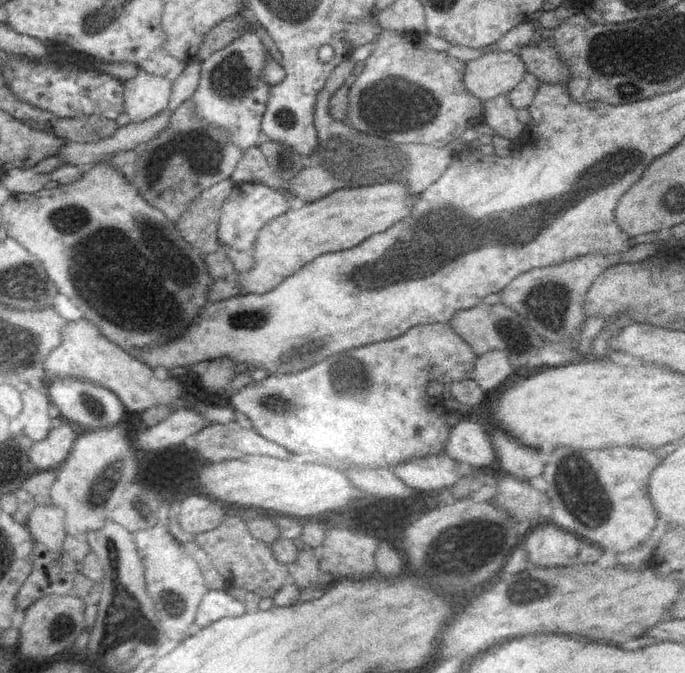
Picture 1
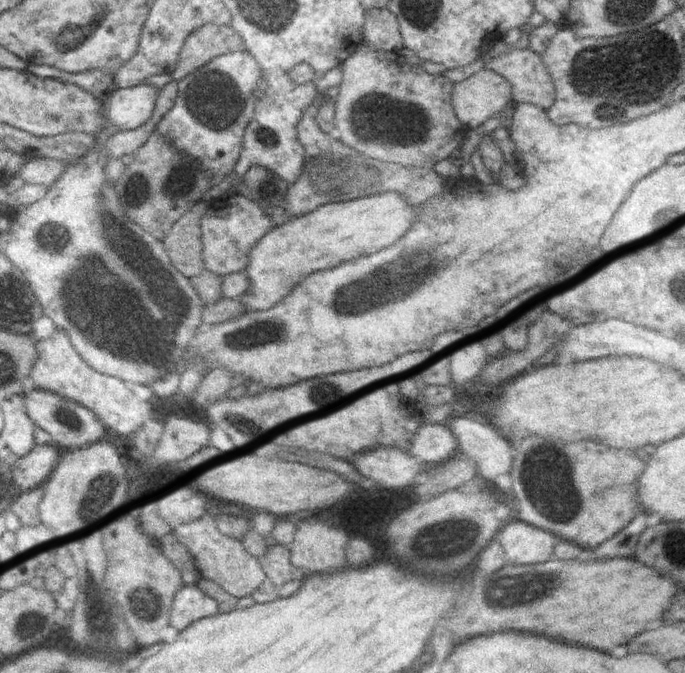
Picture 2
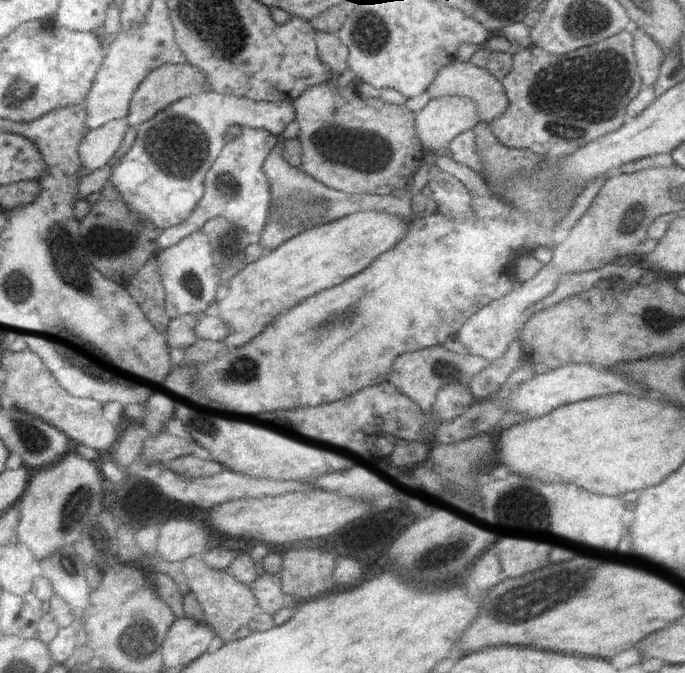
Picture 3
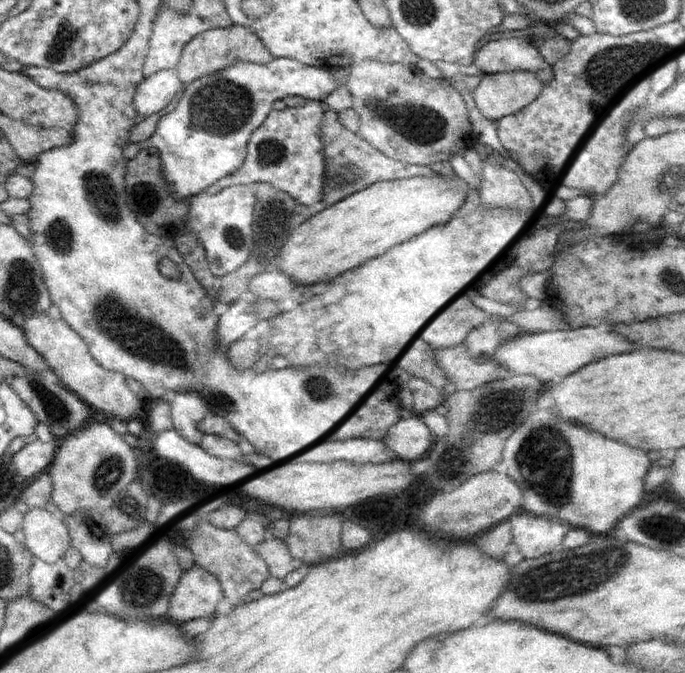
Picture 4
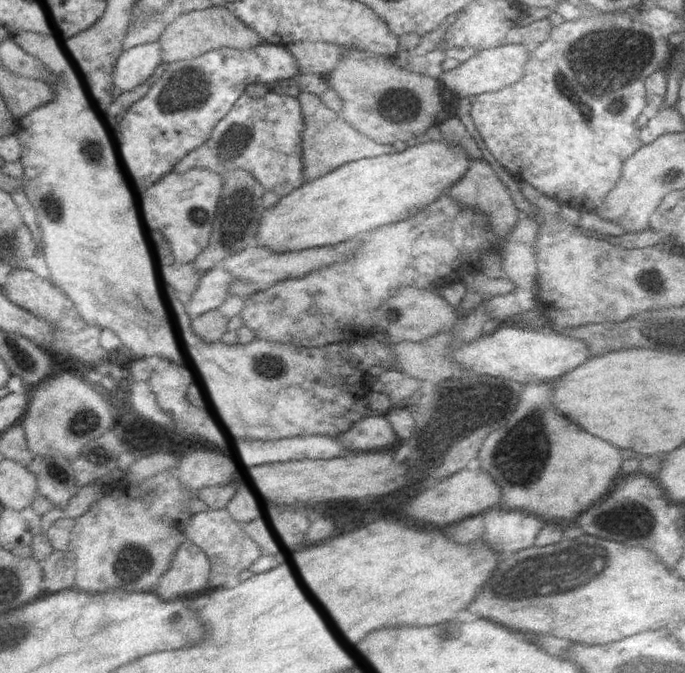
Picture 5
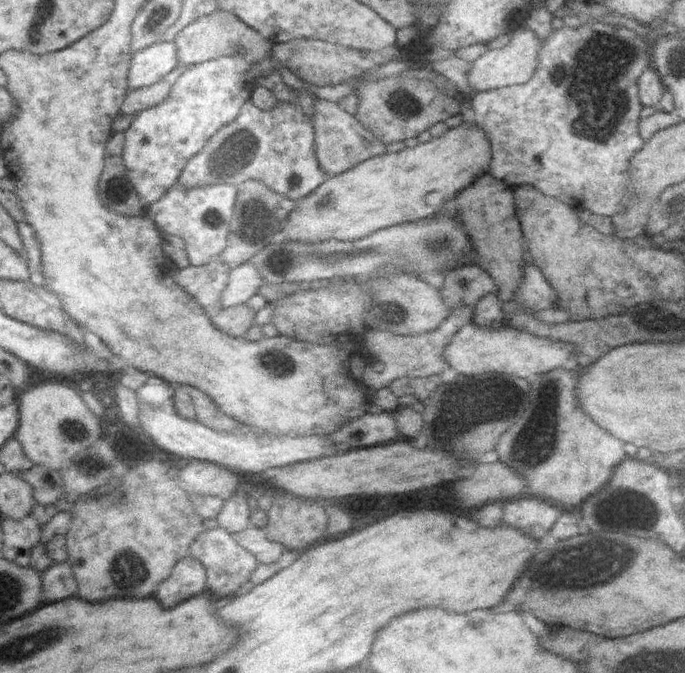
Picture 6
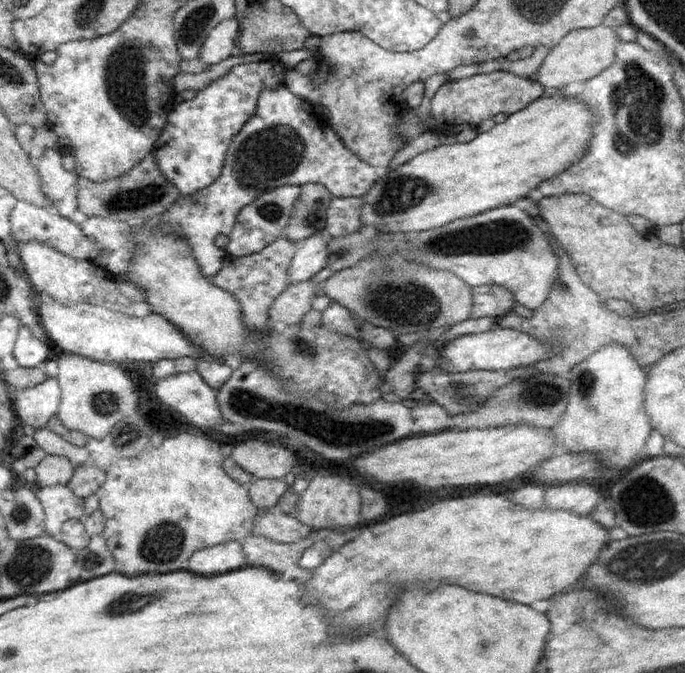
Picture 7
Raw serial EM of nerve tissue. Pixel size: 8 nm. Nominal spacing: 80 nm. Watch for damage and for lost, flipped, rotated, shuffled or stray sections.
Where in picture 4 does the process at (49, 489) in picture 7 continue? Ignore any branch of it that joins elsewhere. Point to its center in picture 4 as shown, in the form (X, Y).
(50, 586)

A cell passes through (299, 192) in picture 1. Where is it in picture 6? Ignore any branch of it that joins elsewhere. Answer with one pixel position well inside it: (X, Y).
(341, 142)

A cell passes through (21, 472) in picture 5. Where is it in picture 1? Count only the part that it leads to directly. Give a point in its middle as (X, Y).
(46, 523)

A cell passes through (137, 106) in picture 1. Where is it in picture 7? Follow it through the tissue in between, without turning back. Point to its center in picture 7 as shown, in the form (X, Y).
(219, 45)

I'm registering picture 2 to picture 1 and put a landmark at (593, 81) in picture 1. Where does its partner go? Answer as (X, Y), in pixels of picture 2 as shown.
(574, 101)

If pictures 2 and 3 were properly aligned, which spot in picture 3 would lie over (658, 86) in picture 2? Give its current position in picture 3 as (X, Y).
(613, 101)

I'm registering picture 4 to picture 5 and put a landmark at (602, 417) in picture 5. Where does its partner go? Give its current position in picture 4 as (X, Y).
(624, 415)

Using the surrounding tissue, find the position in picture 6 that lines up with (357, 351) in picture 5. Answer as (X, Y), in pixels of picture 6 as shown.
(367, 351)

